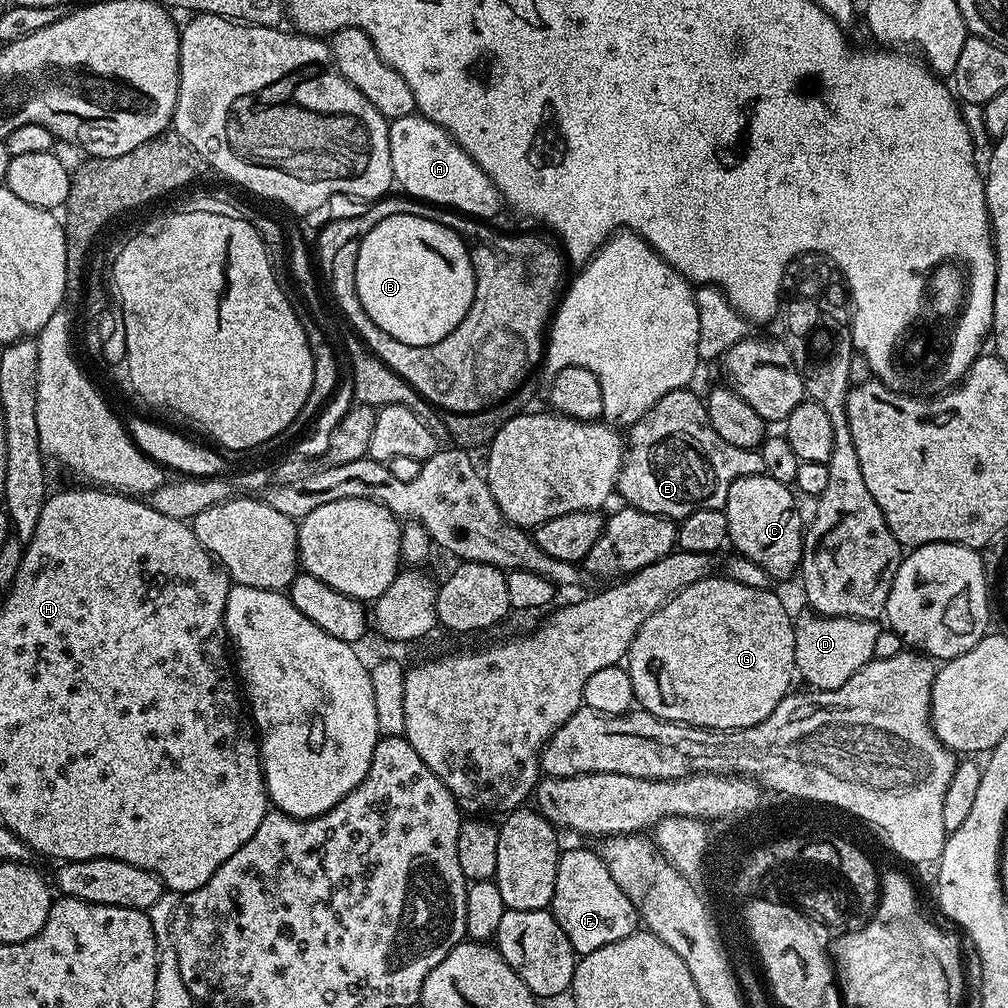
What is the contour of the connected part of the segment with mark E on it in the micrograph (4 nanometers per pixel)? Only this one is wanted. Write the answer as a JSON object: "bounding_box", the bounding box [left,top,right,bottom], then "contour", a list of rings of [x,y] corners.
{"bounding_box":[616,388,764,522],"contour":[[[679,388],[670,394],[666,394],[662,398],[658,398],[658,402],[654,402],[654,406],[650,410],[646,410],[646,414],[642,414],[642,418],[638,418],[638,422],[634,422],[626,432],[626,447],[624,450],[624,465],[620,468],[618,474],[618,482],[616,483],[616,492],[621,496],[623,503],[629,508],[637,508],[646,514],[658,514],[659,516],[667,516],[669,520],[677,522],[684,519],[685,516],[694,514],[694,510],[714,510],[715,508],[723,509],[726,502],[726,494],[730,494],[730,486],[737,478],[750,478],[751,476],[763,476],[764,467],[762,466],[762,454],[754,448],[739,448],[738,446],[730,446],[730,442],[725,442],[718,430],[714,430],[714,426],[710,426],[710,418],[708,410],[703,399],[700,400],[688,388]]]}

